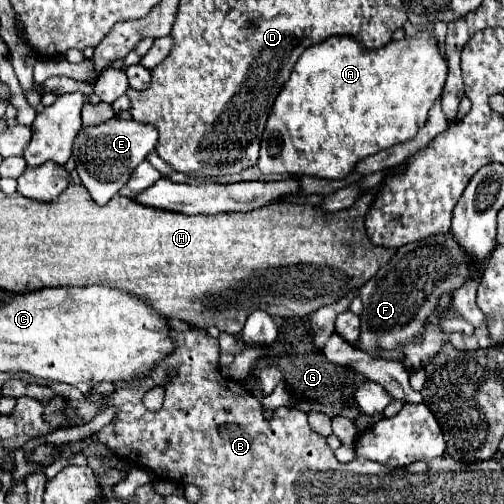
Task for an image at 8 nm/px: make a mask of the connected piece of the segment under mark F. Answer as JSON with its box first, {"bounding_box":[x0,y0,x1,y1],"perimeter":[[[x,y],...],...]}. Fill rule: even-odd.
{"bounding_box":[359,235,478,371],"perimeter":[[[443,235],[443,237],[431,237],[431,239],[425,239],[425,241],[419,241],[419,243],[411,243],[411,245],[403,245],[397,249],[397,253],[393,255],[393,259],[385,265],[385,269],[379,269],[375,277],[371,277],[361,289],[359,289],[359,297],[363,301],[363,313],[361,313],[361,337],[359,337],[359,345],[369,351],[369,355],[377,357],[375,355],[375,347],[381,345],[383,349],[393,349],[401,343],[409,343],[415,335],[421,335],[421,343],[407,349],[405,351],[405,359],[403,359],[403,365],[409,369],[409,371],[417,371],[417,369],[423,369],[431,357],[435,353],[441,351],[443,343],[449,339],[453,343],[455,349],[459,351],[475,351],[478,349],[478,340],[475,334],[473,335],[461,335],[461,333],[451,333],[447,335],[445,331],[437,331],[437,329],[427,329],[425,321],[427,317],[435,311],[437,307],[437,299],[441,293],[451,293],[455,291],[457,287],[461,287],[469,277],[471,277],[471,269],[467,267],[469,265],[469,259],[465,257],[465,253],[461,251],[461,247],[457,245],[457,241],[451,237],[451,235]]]}

